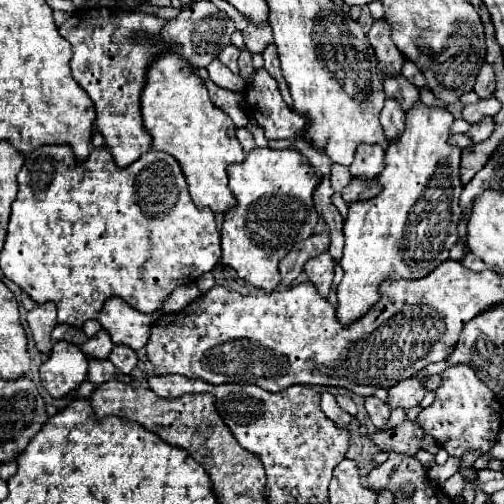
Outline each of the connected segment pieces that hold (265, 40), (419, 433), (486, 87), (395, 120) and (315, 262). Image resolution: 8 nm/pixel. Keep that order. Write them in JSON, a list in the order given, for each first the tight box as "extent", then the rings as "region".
[{"extent":[242,25,274,53],"region":[[[248,25],[248,29],[242,31],[244,41],[246,41],[246,49],[252,53],[260,53],[268,43],[274,41],[274,33],[270,29],[270,25]]]},{"extent":[372,421,424,455],"region":[[[404,421],[388,431],[376,431],[372,441],[382,451],[396,451],[400,455],[416,455],[420,451],[420,443],[424,437],[424,429],[416,421]]]},{"extent":[474,63,494,99],"region":[[[490,63],[482,65],[478,79],[476,79],[476,85],[474,85],[474,91],[478,93],[480,99],[490,97],[494,93],[494,65],[490,65]]]},{"extent":[380,97,404,141],"region":[[[386,97],[384,109],[380,111],[380,123],[384,127],[386,141],[390,141],[390,137],[394,137],[394,133],[398,133],[398,129],[402,129],[402,121],[404,121],[404,111],[402,111],[400,103],[392,97]]]},{"extent":[304,253,334,297],"region":[[[320,253],[318,257],[312,257],[304,271],[308,273],[308,279],[316,285],[316,289],[320,289],[320,293],[324,297],[328,297],[332,279],[334,279],[334,259],[330,253]]]}]

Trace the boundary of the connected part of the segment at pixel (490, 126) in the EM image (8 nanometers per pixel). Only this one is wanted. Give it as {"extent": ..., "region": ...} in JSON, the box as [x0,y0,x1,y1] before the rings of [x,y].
{"extent":[468,117,494,143],"region":[[[484,117],[480,123],[474,123],[468,131],[468,135],[474,139],[474,143],[486,141],[494,131],[494,117]]]}

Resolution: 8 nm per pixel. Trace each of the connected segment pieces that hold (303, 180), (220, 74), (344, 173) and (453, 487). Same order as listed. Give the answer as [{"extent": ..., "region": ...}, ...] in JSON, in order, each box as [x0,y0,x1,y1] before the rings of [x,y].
[{"extent":[220,147,322,291],"region":[[[254,147],[242,163],[232,163],[226,171],[236,205],[224,215],[220,263],[236,269],[236,273],[250,285],[274,291],[280,283],[278,261],[296,243],[310,237],[318,223],[312,193],[322,175],[310,167],[300,151],[276,151],[270,147]]]},{"extent":[206,59,244,91],"region":[[[214,59],[206,69],[208,69],[208,73],[210,73],[210,79],[212,79],[216,85],[224,87],[224,89],[240,91],[240,89],[244,87],[242,77],[236,77],[220,59]]]},{"extent":[330,165,352,193],"region":[[[332,165],[332,173],[330,173],[330,181],[332,181],[332,187],[336,193],[342,193],[344,187],[350,185],[352,177],[350,177],[350,171],[346,167],[340,167],[340,165]]]},{"extent":[444,473,466,495],"region":[[[456,473],[456,475],[452,475],[446,483],[444,483],[444,493],[446,495],[460,495],[462,491],[464,491],[464,485],[466,485],[466,479],[460,475],[460,473]]]}]

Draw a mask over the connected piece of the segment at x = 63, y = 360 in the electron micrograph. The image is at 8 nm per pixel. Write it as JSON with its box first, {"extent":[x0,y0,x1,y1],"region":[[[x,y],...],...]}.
{"extent":[40,343,88,397],"region":[[[54,343],[48,359],[40,365],[40,379],[52,397],[74,391],[88,373],[88,357],[72,343]]]}

